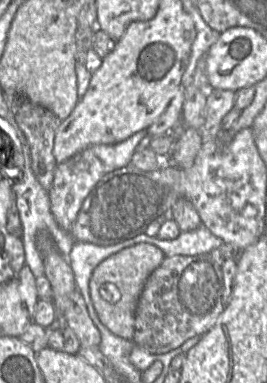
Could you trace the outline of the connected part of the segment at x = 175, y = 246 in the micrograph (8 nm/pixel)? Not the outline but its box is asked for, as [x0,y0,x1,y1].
[134,222,223,257]

